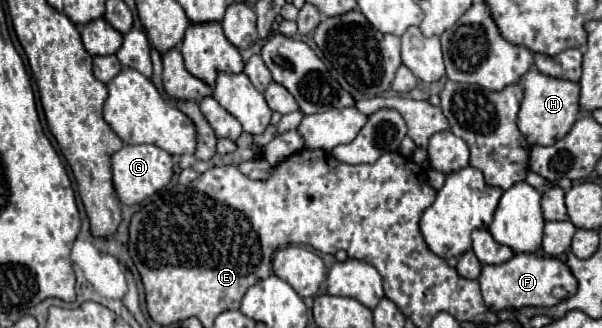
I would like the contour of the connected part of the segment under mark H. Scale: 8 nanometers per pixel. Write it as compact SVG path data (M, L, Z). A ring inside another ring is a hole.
M535 67L527 71L523 77L523 101L521 101L521 111L517 115L517 127L527 139L527 143L533 145L555 145L555 141L563 139L573 123L577 121L579 115L579 83L565 81L565 79L555 79L545 73L539 73Z

